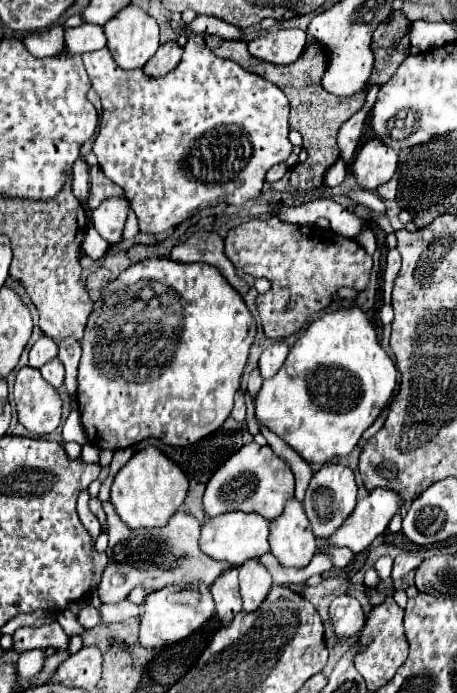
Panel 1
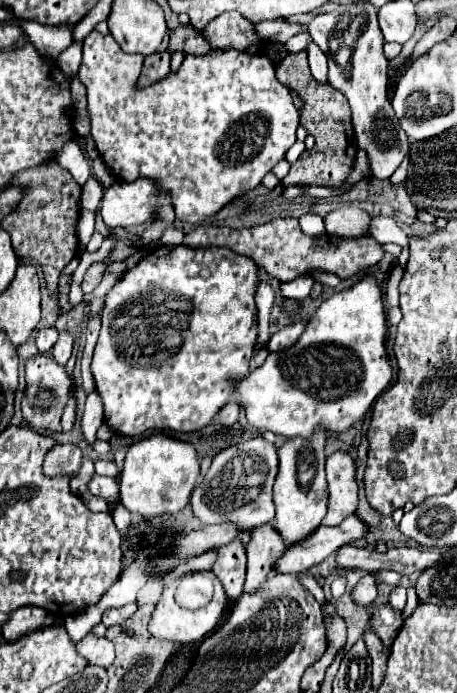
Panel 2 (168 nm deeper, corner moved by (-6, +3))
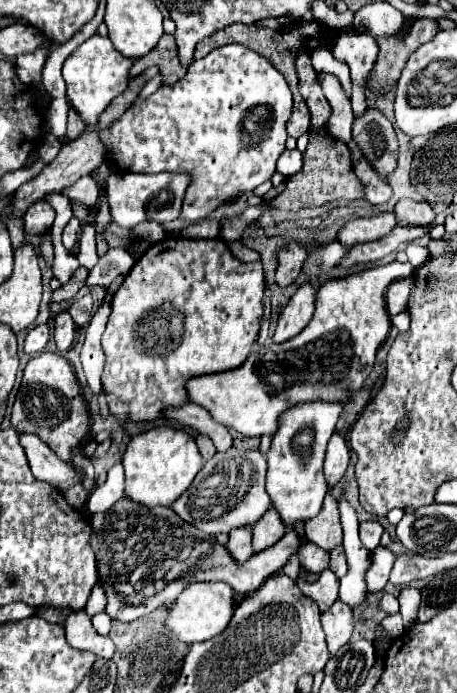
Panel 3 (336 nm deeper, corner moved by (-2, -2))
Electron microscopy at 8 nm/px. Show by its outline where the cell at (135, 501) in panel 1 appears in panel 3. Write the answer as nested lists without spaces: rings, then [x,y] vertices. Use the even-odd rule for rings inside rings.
[[[153,427],[151,431],[135,435],[127,443],[123,455],[125,467],[125,497],[143,503],[145,507],[171,507],[183,491],[193,483],[195,475],[203,467],[203,459],[195,445],[195,439],[185,431],[171,427]]]

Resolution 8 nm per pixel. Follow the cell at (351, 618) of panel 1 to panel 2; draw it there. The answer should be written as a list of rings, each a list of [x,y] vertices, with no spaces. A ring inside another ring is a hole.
[[[365,574],[359,580],[359,584],[353,588],[353,600],[357,604],[367,606],[367,604],[371,604],[375,600],[375,596],[377,596],[377,580],[375,580],[373,574]]]

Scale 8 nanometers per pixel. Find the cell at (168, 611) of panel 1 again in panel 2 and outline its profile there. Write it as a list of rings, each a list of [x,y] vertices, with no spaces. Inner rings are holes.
[[[213,576],[213,584],[215,584],[215,594],[211,598],[211,602],[203,608],[197,608],[197,610],[189,610],[189,608],[183,608],[175,602],[175,588],[177,588],[177,580],[175,582],[169,582],[165,588],[163,588],[163,594],[161,594],[161,600],[151,616],[151,622],[149,622],[149,632],[159,638],[159,640],[171,640],[171,642],[177,642],[177,644],[187,644],[187,642],[199,642],[203,640],[215,626],[217,622],[221,620],[223,616],[223,610],[227,606],[227,594],[221,586],[221,582]]]

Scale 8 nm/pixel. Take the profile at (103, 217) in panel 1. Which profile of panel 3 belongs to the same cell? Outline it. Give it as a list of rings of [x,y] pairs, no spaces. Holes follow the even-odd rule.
[[[177,173],[111,175],[107,179],[107,189],[105,189],[111,219],[125,229],[133,229],[143,221],[157,221],[161,225],[167,225],[167,223],[177,219],[187,185],[189,185],[189,177],[187,175],[177,175]]]

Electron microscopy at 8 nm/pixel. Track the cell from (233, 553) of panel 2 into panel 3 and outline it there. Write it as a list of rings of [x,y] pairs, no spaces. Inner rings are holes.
[[[239,527],[239,529],[231,531],[225,547],[227,547],[227,551],[231,551],[233,559],[239,559],[239,563],[243,563],[243,559],[249,559],[253,555],[251,527]]]

